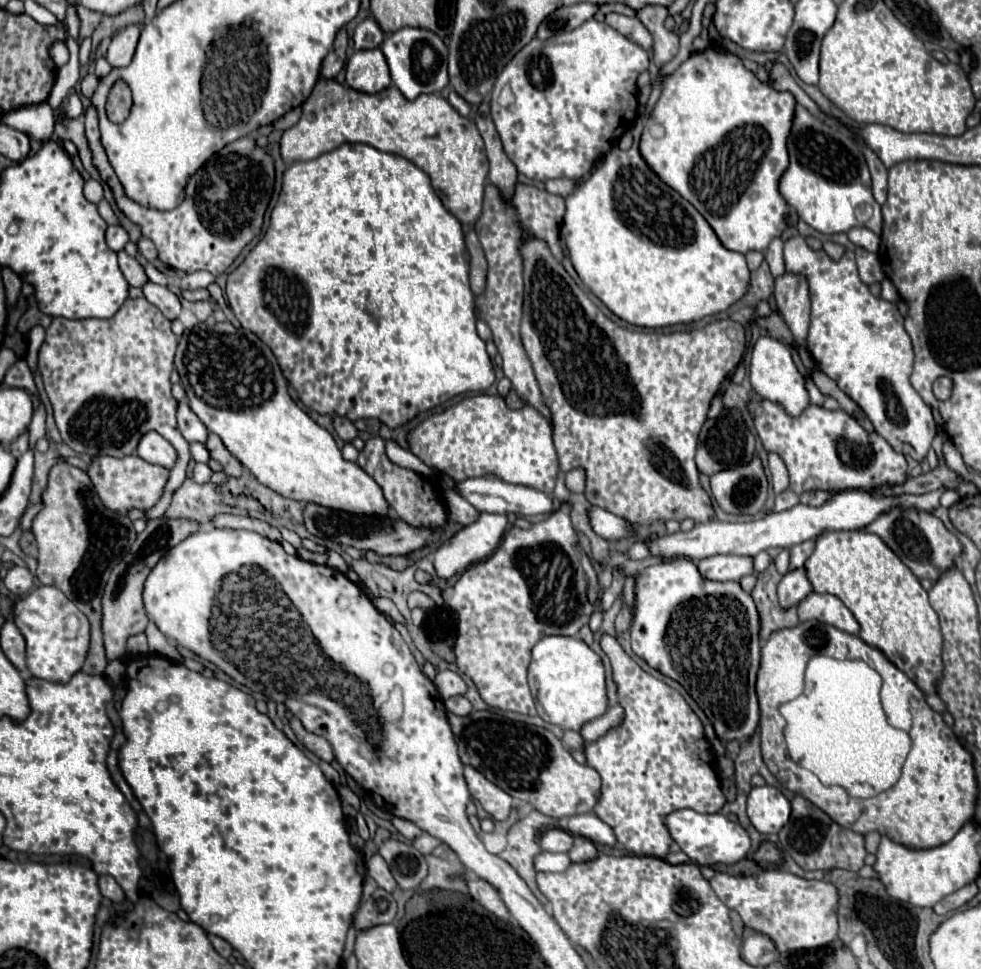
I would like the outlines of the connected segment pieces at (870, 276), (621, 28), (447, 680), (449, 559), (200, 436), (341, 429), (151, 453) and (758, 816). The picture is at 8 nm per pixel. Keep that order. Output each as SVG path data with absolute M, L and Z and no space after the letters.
M856 248L856 264L858 264L858 272L864 284L874 284L874 282L882 282L884 280L884 272L880 266L880 260L876 254L864 250L864 248Z
M606 14L606 24L610 24L614 30L618 30L622 36L630 38L638 46L642 46L644 50L652 48L652 36L636 16L628 18L624 14Z
M438 670L436 678L434 678L434 684L436 684L436 688L438 688L438 692L444 700L448 700L450 696L466 692L464 680L460 678L460 674L456 674L452 670Z
M480 514L480 518L474 524L462 528L456 536L452 536L448 542L444 542L436 550L436 554L434 554L434 570L436 570L438 578L448 580L454 574L464 572L470 564L488 558L496 550L496 546L500 544L504 530L506 530L506 516L502 516L502 514Z
M188 404L178 406L178 428L182 436L192 442L206 442L208 440L208 428L198 420L198 416L190 410Z
M336 416L336 418L334 418L334 428L336 428L338 436L340 436L344 442L352 442L352 440L358 436L356 426L354 426L354 424L352 424L348 418Z
M146 434L142 438L142 442L138 444L138 450L136 454L150 462L150 464L158 464L158 466L164 466L164 468L172 468L176 464L176 450L174 446L170 446L170 442L166 442L166 438L162 438L160 434Z
M774 786L752 788L748 794L748 818L762 834L776 834L790 820L790 802Z

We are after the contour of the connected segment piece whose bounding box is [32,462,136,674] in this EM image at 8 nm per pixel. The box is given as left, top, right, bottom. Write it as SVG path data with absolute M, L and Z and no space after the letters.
M58 462L48 472L48 486L42 494L42 510L34 516L32 534L38 544L38 580L62 590L66 598L70 598L90 620L92 638L82 672L104 674L108 660L102 646L100 598L112 568L124 558L136 538L132 520L124 514L108 510L100 502L94 484L84 470Z

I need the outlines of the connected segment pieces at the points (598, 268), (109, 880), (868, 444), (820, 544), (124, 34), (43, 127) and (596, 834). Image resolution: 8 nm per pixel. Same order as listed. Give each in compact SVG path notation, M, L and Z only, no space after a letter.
M638 144L630 150L612 148L600 166L566 196L561 235L584 286L600 298L610 312L634 326L664 328L702 320L704 316L724 312L744 296L750 284L744 254L724 248L702 214L646 166Z
M108 874L100 876L98 886L100 886L102 896L106 896L108 900L112 900L112 902L122 902L124 900L124 892L122 892L122 888L116 884L116 880L112 876L108 876Z
M754 400L750 402L750 414L764 448L768 452L776 452L784 460L790 474L790 490L796 494L808 490L872 488L898 484L906 478L906 458L880 434L866 432L844 410L830 412L822 406L810 404L802 416L790 418L782 406Z
M852 530L852 532L826 532L818 538L816 550L806 560L806 572L814 586L814 592L820 594L834 594L838 596L846 608L854 614L854 618L860 624L860 638L882 650L884 656L896 664L924 694L936 692L936 670L938 670L938 682L942 678L942 634L940 624L934 608L928 602L926 590L920 586L920 580L910 572L910 568L876 536L866 534L864 530Z
M132 24L132 26L126 26L124 30L120 30L112 38L112 42L108 46L108 54L106 54L106 60L110 62L110 66L124 68L130 64L136 44L138 44L138 36L140 36L140 28Z
M48 102L34 106L20 106L2 114L2 122L10 128L26 132L30 138L38 142L50 140L54 132L54 110Z
M580 814L580 816L570 816L568 818L568 832L588 838L594 844L616 844L614 832L610 830L610 826L606 826L600 818L596 818L596 814Z

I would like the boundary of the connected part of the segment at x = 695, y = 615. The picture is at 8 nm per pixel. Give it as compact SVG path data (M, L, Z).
M672 558L672 560L660 560L658 564L648 566L644 572L640 572L638 578L638 586L636 586L636 610L634 610L634 618L632 618L632 650L638 658L646 660L646 664L658 672L662 672L664 676L680 682L684 686L684 690L694 698L694 702L702 708L702 712L708 716L708 720L714 726L714 732L718 736L718 740L722 744L738 740L744 742L748 740L756 726L758 726L758 718L760 718L760 710L758 710L758 700L756 700L756 692L754 692L754 682L756 682L756 672L758 672L758 662L760 662L760 638L758 638L758 612L754 610L754 600L750 598L750 594L746 594L738 582L710 582L704 580L698 574L698 568L692 560L688 558Z

